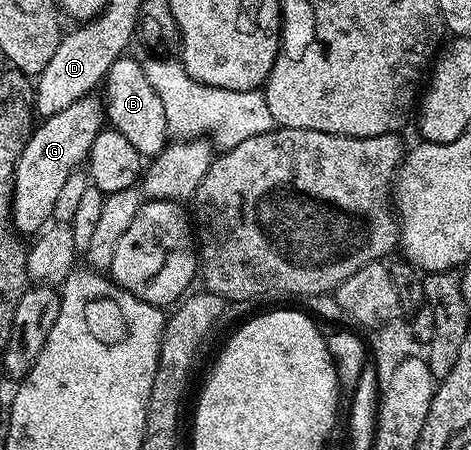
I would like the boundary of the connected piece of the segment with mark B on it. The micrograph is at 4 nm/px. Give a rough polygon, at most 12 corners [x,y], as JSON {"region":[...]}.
{"region":[[132,55],[102,82],[106,121],[151,159],[170,141],[166,110]]}

